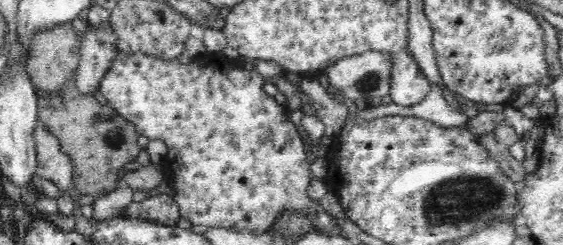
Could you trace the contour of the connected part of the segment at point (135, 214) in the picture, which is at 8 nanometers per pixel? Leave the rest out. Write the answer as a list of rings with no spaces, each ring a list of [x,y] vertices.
[[[160,194],[135,202],[124,210],[124,217],[131,219],[146,219],[160,225],[175,227],[180,218],[179,206],[170,196],[168,204],[160,202]]]

